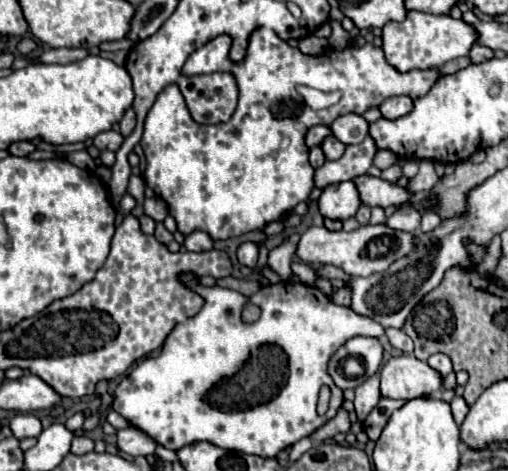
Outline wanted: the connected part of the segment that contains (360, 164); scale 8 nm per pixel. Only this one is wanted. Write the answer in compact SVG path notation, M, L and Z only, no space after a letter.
M367 136L359 144L347 146L345 154L339 160L325 162L321 168L317 168L315 186L325 188L329 184L343 182L343 180L353 180L353 178L365 174L369 170L369 166L373 164L373 158L375 158L377 150L379 148L377 148L375 140L371 140L371 136Z

